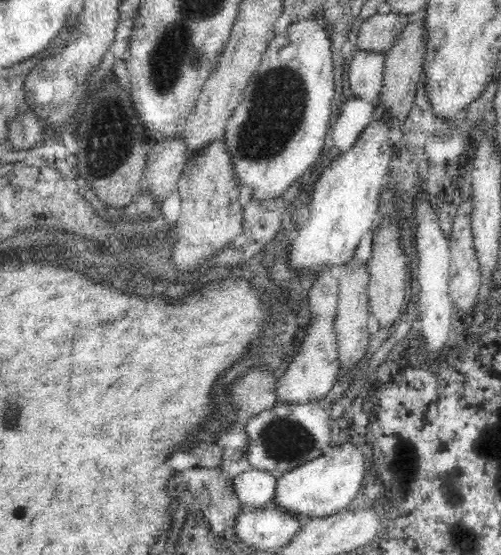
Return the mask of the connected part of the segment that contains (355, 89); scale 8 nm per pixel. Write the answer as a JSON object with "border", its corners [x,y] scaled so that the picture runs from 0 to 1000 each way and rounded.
{"border":[[[715,92],[699,112],[693,137],[697,137],[697,162],[709,169],[707,177],[721,177],[741,186],[754,180],[766,153],[766,103],[764,95],[733,97]]]}

